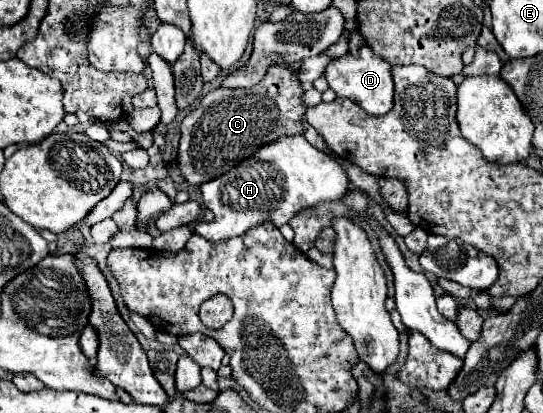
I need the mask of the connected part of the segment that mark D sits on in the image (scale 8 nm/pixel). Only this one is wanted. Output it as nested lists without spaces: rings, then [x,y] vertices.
[[[363,45],[357,53],[347,53],[343,57],[331,59],[325,69],[325,79],[329,89],[337,93],[337,97],[347,97],[355,101],[369,115],[385,115],[393,107],[393,79],[391,79],[391,63],[373,53],[369,45]]]

